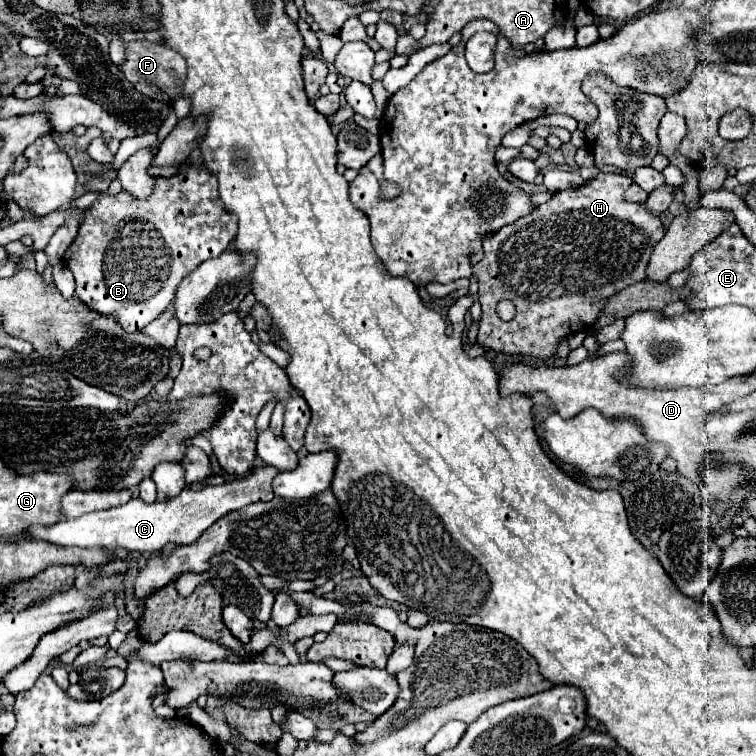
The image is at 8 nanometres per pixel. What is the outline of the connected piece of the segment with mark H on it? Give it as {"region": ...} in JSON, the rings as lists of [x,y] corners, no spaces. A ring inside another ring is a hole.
{"region":[[[600,172],[586,186],[556,192],[552,200],[532,210],[528,216],[482,240],[484,258],[474,266],[474,276],[478,278],[478,302],[482,304],[478,330],[480,346],[504,354],[548,360],[556,352],[558,340],[588,328],[614,292],[644,280],[652,248],[662,238],[662,222],[658,216],[652,216],[642,202],[624,200],[624,192],[630,184],[630,176]],[[500,300],[512,300],[516,306],[516,316],[510,322],[502,322],[496,314],[496,304]]]}

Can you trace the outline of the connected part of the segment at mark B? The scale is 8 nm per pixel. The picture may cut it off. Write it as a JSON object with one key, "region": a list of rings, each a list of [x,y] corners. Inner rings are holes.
{"region":[[[182,166],[180,168],[182,172],[172,176],[172,178],[156,178],[156,190],[154,194],[148,198],[148,200],[136,200],[132,198],[130,194],[126,192],[120,192],[116,196],[100,196],[88,210],[86,210],[86,216],[84,216],[84,222],[80,224],[80,230],[78,230],[78,236],[76,240],[72,242],[72,246],[66,250],[64,254],[64,264],[72,270],[74,278],[76,278],[76,290],[74,290],[74,298],[82,300],[88,308],[92,308],[94,312],[100,312],[104,316],[116,316],[116,322],[126,330],[126,332],[140,332],[144,326],[148,326],[152,320],[156,320],[174,300],[174,292],[180,284],[180,280],[192,272],[194,268],[198,268],[204,260],[212,258],[212,256],[220,256],[228,244],[234,240],[236,236],[236,218],[232,214],[226,212],[226,208],[222,206],[220,198],[218,198],[218,182],[216,182],[216,176],[210,174],[206,168],[202,166]]]}

